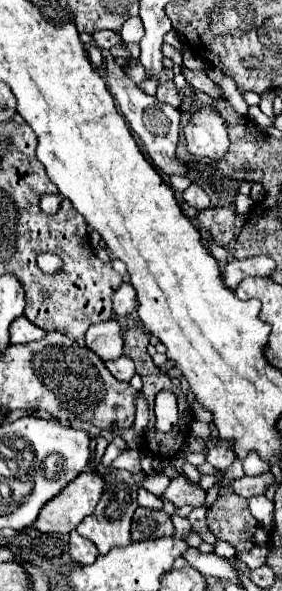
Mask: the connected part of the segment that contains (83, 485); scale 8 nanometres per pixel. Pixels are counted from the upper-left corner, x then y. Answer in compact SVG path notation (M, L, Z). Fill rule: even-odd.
M84 471L58 493L58 497L50 499L38 513L34 521L34 529L42 533L70 533L74 527L88 517L104 489L104 481L98 473Z

